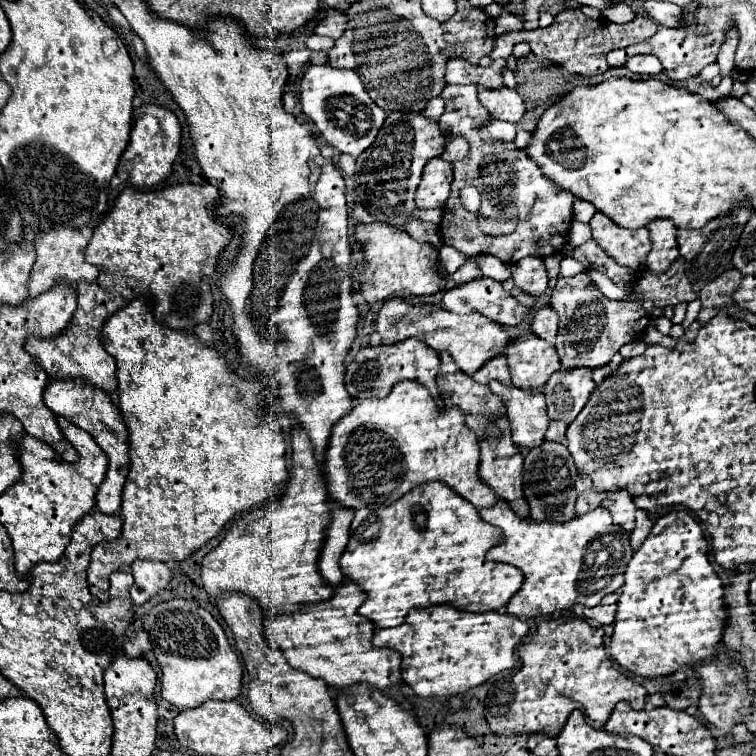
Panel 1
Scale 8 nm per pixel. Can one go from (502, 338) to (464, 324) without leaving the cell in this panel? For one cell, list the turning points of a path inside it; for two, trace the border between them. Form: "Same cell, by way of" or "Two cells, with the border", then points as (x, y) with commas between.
Same cell, by way of (482, 335)

